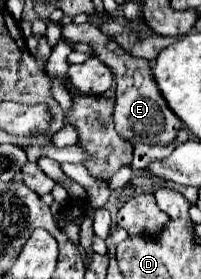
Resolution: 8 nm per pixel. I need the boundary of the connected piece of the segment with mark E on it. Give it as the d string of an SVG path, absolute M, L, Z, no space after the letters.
M69 23L63 27L63 37L77 41L77 43L89 43L93 47L93 55L101 59L113 73L115 77L115 129L121 139L129 141L131 145L169 145L177 131L181 129L181 121L167 109L167 103L163 101L155 79L151 77L151 65L147 59L135 59L127 51L123 51L117 43L113 43L105 33L101 33L97 27L83 23L83 25L73 25Z

